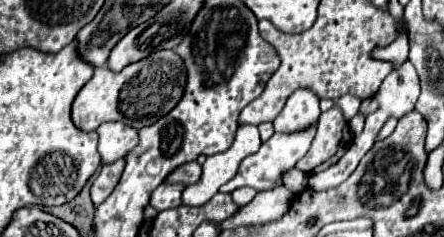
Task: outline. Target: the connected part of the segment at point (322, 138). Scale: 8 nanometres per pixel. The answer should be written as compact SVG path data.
M331 108L321 114L319 128L309 152L297 162L297 168L305 174L321 172L333 166L351 146L353 136L349 132L349 122L341 108Z

